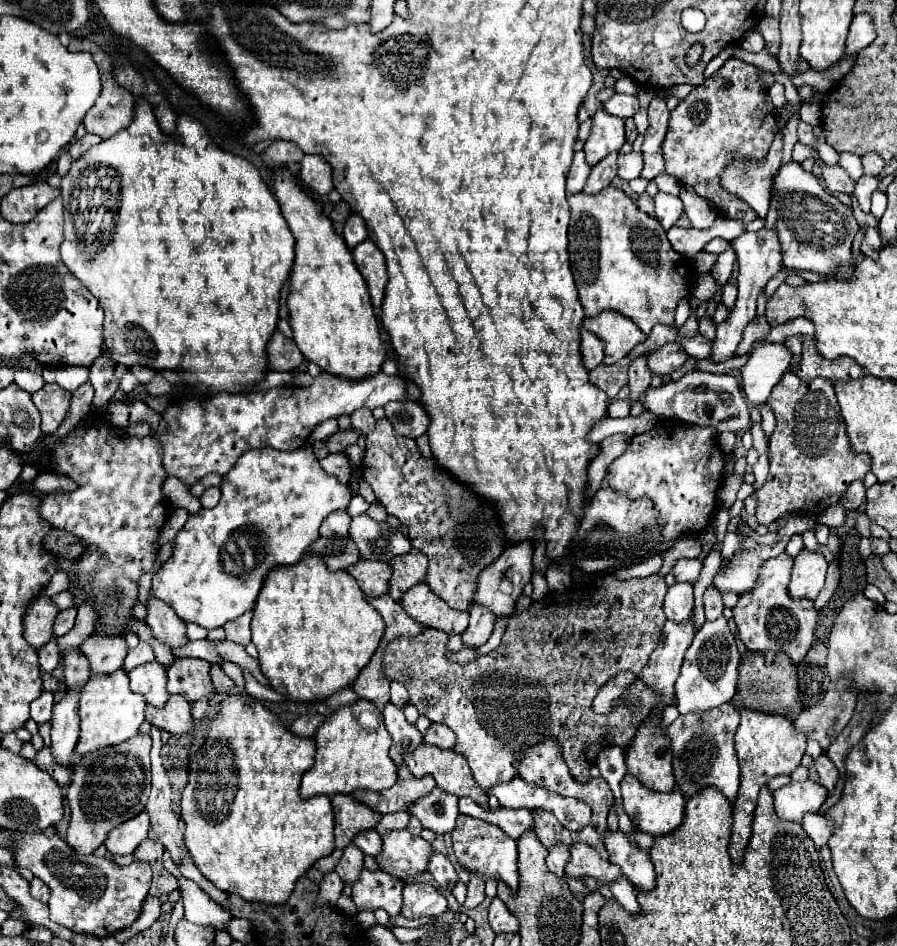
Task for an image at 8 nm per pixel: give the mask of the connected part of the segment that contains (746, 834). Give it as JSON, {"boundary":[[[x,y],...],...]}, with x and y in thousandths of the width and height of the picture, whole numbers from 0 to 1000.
{"boundary":[[[825,751],[821,793],[823,793],[823,803],[825,803],[825,837],[816,852],[818,873],[816,873],[816,886],[814,886],[814,907],[818,909],[818,913],[827,911],[829,907],[829,901],[832,901],[832,894],[838,882],[841,854],[843,854],[847,833],[854,831],[863,820],[883,818],[883,814],[892,810],[892,803],[899,793],[899,778],[887,774],[883,763],[874,757]]]}

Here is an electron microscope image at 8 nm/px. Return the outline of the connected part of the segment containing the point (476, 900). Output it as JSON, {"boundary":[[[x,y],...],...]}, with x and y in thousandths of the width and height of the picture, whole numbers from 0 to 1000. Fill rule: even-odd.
{"boundary":[[[533,924],[524,926],[522,932],[522,947],[520,947],[520,960],[531,960],[540,951],[540,932]]]}

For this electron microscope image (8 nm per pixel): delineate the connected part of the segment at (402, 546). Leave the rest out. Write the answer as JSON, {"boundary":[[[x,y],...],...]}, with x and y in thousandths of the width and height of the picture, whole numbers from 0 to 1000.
{"boundary":[[[410,543],[392,548],[388,567],[397,573],[401,590],[406,592],[435,594],[435,590],[453,586],[459,579],[446,560],[435,558],[430,552],[417,552]]]}

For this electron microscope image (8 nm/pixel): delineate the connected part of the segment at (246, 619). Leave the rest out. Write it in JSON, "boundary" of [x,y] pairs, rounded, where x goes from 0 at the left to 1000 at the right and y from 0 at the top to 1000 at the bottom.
{"boundary":[[[274,647],[270,653],[263,653],[261,658],[250,660],[252,677],[263,679],[268,683],[276,683],[279,681],[279,655],[281,655],[281,647]]]}

